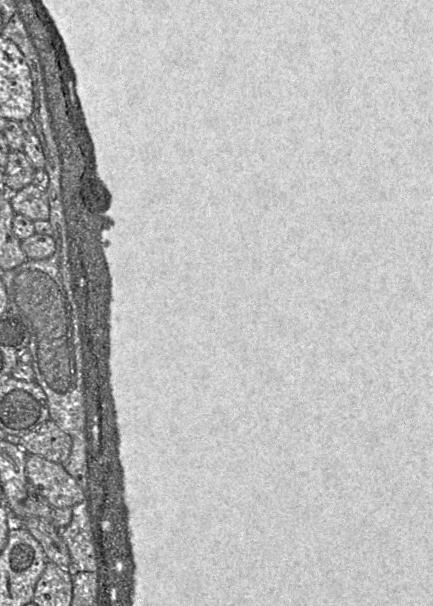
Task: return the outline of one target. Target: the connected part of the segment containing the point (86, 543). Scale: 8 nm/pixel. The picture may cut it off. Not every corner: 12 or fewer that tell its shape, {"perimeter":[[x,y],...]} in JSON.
{"perimeter":[[86,503],[72,507],[60,532],[71,563],[67,571],[96,572]]}

